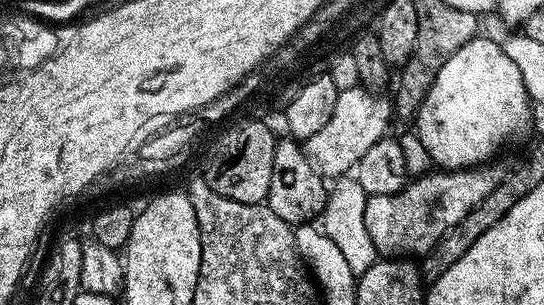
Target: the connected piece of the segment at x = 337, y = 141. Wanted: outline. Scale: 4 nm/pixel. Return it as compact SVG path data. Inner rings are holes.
M363 86L341 88L335 93L334 110L330 122L318 130L309 140L303 141L304 153L325 178L344 178L355 169L356 163L374 146L374 142L385 139L388 123L394 120L394 104L376 90ZM332 176L332 177L331 177Z

